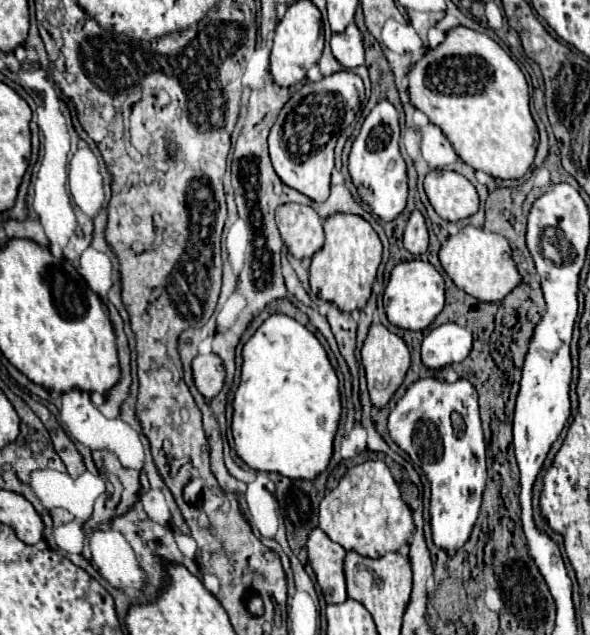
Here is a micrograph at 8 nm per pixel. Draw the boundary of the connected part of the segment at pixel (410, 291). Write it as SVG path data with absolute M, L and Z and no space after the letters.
M414 259L402 261L394 267L384 291L384 311L392 325L410 331L426 329L442 311L442 307L444 307L444 279L430 263Z

